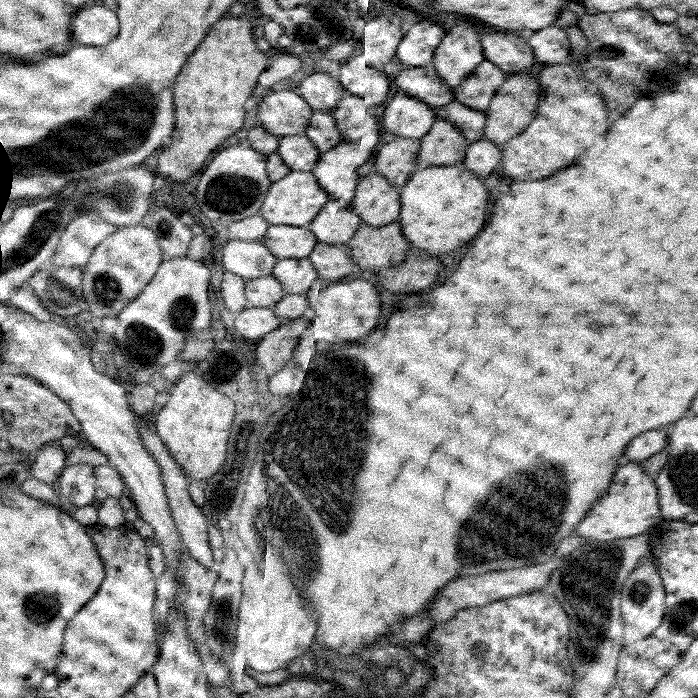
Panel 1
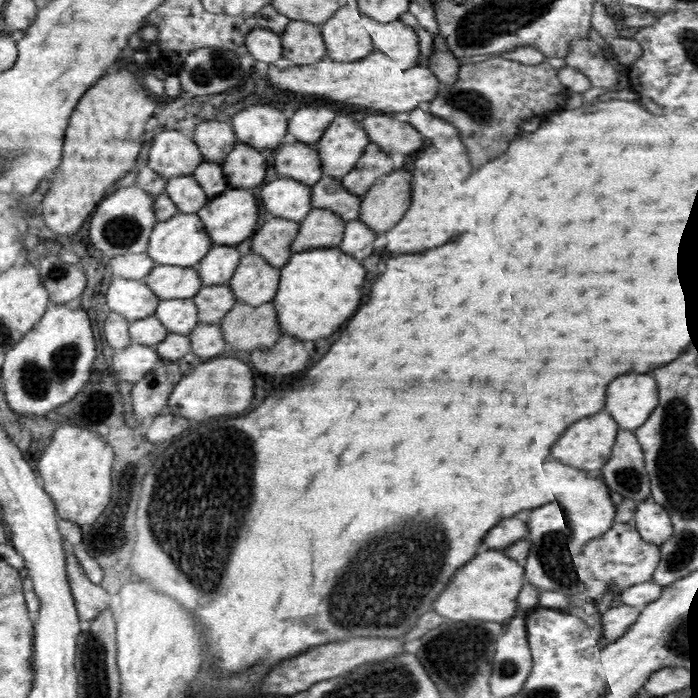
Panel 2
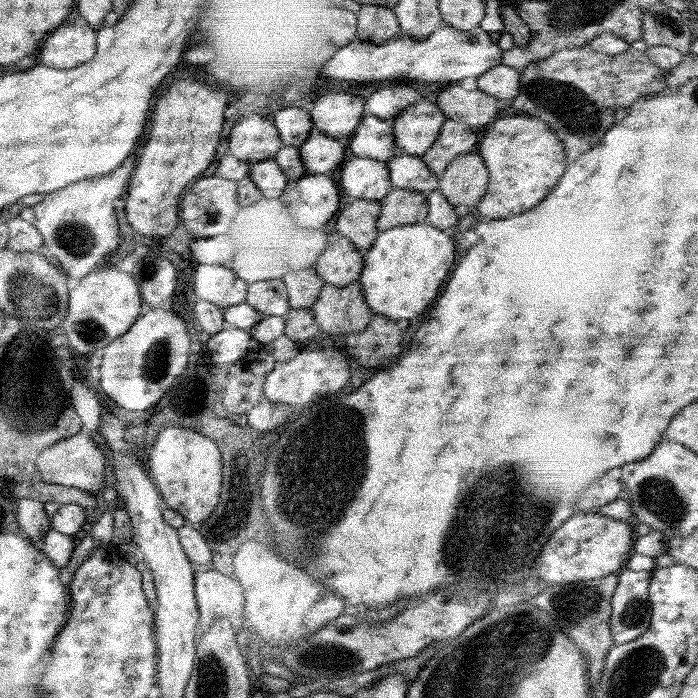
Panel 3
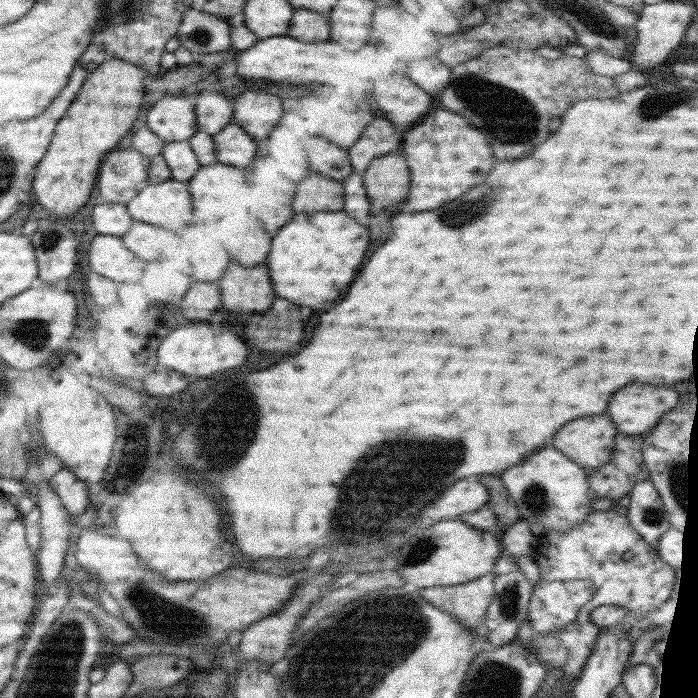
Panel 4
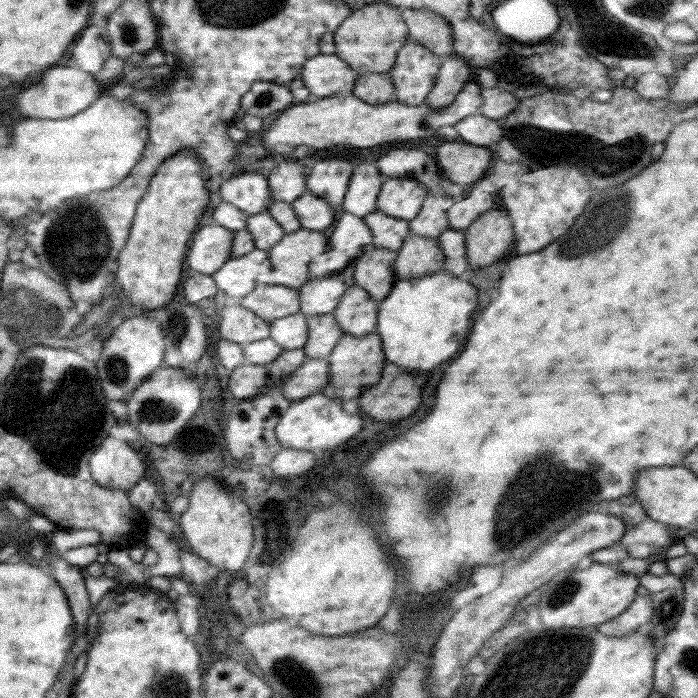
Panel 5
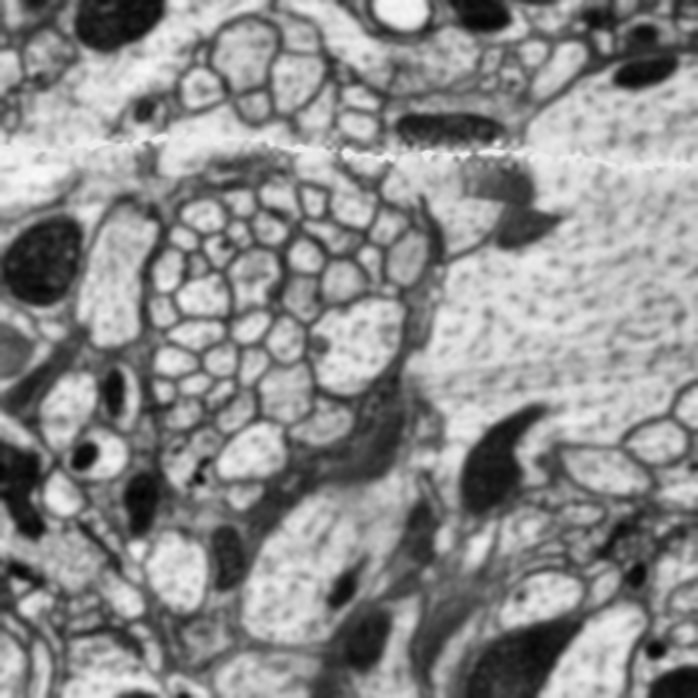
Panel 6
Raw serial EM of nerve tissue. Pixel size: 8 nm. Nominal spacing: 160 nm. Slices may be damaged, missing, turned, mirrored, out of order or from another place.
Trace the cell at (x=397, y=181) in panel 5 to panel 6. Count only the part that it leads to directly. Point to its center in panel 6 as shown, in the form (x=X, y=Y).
(x=354, y=209)

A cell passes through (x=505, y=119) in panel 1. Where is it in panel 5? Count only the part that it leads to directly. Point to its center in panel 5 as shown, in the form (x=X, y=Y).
(x=489, y=237)

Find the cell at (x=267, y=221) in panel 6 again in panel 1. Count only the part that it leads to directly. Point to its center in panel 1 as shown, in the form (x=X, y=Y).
(x=358, y=119)

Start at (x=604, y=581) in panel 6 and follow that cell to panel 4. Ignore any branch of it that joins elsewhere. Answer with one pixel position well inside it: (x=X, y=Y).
(x=469, y=602)

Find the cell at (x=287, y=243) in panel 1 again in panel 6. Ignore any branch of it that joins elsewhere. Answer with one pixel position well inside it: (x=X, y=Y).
(x=198, y=334)

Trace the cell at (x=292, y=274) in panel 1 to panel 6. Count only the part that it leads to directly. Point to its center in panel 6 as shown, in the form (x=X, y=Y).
(x=222, y=362)

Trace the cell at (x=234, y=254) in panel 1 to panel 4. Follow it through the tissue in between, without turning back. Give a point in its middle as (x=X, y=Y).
(x=110, y=258)

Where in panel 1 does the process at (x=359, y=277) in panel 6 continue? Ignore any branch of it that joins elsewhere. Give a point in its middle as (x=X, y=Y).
(x=444, y=145)

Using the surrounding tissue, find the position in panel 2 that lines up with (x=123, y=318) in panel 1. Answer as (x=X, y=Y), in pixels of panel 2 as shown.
(x=7, y=346)

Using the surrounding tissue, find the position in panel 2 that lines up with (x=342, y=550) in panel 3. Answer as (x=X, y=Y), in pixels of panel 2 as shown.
(x=231, y=577)

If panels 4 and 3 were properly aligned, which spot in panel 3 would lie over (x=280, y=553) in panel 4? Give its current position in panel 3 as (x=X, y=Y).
(x=404, y=578)

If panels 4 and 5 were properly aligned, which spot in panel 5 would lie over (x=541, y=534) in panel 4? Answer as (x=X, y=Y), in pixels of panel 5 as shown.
(x=686, y=559)

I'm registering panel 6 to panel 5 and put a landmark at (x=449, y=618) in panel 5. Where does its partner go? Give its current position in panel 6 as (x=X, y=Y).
(x=410, y=625)

